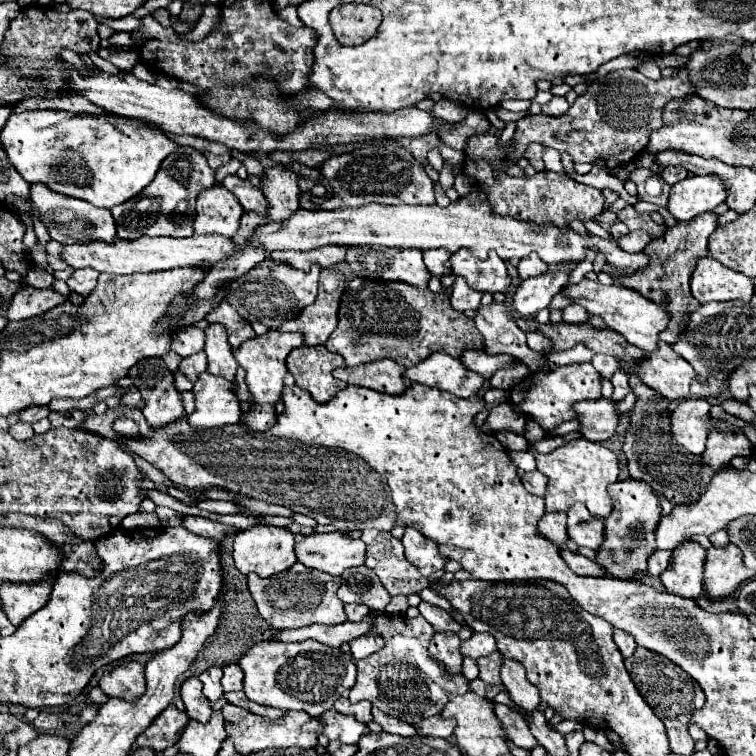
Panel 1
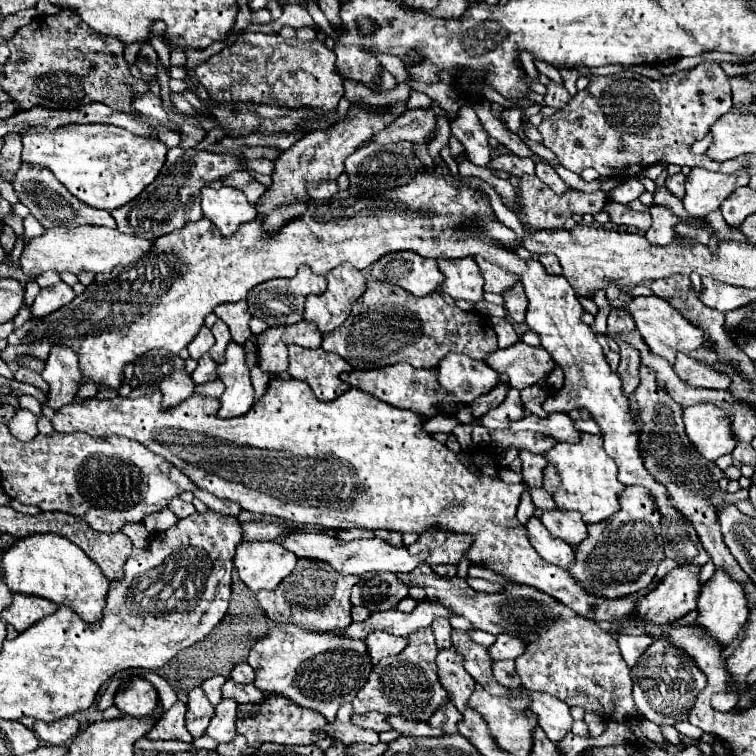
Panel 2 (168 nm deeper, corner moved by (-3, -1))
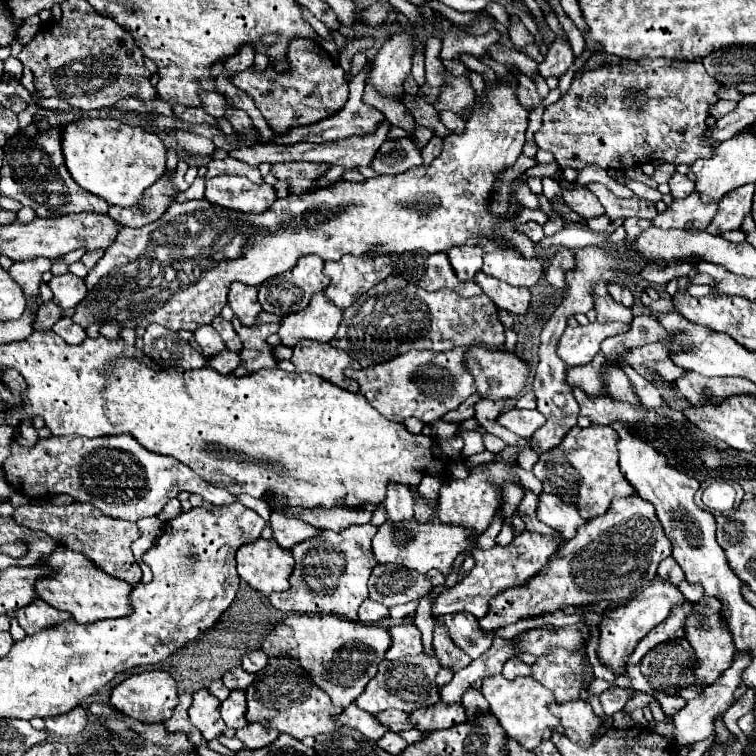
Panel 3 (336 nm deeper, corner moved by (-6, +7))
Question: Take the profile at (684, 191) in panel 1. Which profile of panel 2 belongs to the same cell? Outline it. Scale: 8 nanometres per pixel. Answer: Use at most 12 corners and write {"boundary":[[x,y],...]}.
{"boundary":[[692,168],[682,198],[690,216],[720,210],[748,174]]}

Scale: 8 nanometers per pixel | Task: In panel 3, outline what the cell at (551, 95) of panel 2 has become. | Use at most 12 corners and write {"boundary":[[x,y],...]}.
{"boundary":[[557,34],[539,74],[561,78],[575,56],[567,36]]}

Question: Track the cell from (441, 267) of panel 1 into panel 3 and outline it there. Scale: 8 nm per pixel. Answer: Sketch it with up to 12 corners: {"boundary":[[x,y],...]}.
{"boundary":[[477,244],[447,254],[459,280],[473,280],[483,266]]}

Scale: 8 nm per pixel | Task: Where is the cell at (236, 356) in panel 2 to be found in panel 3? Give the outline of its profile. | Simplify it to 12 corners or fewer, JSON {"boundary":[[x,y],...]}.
{"boundary":[[231,320],[243,340],[241,360],[249,372],[277,368],[269,334],[279,324],[245,328]]}

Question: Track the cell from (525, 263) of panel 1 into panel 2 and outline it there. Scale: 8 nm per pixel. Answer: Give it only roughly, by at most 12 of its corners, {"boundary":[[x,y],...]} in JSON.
{"boundary":[[540,254],[538,260],[548,274],[560,274],[560,264],[552,254]]}

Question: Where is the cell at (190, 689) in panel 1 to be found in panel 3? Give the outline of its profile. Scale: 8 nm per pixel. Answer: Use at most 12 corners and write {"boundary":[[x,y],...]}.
{"boundary":[[207,690],[193,694],[189,718],[205,740],[221,736],[221,702]]}

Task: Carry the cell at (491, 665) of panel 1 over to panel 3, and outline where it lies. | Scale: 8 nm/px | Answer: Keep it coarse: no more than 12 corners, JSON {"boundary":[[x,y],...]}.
{"boundary":[[519,658],[505,662],[503,672],[505,678],[531,676],[531,668]]}

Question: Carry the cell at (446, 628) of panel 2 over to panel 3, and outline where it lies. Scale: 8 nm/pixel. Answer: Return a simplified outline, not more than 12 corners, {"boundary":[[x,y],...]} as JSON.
{"boundary":[[435,626],[435,654],[441,668],[459,672],[471,658],[449,638],[447,628]]}

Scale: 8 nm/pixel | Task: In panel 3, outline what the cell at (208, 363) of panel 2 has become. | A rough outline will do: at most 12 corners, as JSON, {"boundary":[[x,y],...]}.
{"boundary":[[229,350],[209,360],[219,374],[231,374],[241,364],[239,352]]}

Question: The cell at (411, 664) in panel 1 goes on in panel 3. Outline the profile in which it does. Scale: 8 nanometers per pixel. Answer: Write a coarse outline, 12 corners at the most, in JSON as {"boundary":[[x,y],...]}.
{"boundary":[[437,658],[383,660],[361,710],[415,712],[439,702]]}

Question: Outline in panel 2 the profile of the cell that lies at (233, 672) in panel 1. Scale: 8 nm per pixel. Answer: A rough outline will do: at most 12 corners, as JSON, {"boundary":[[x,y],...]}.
{"boundary":[[238,664],[230,678],[238,684],[250,684],[254,670],[250,664]]}

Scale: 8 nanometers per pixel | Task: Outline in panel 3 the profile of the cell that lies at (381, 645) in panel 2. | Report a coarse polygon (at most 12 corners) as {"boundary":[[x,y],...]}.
{"boundary":[[413,624],[389,628],[393,644],[387,660],[423,652],[421,632]]}

